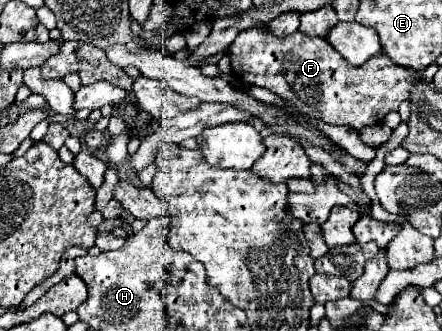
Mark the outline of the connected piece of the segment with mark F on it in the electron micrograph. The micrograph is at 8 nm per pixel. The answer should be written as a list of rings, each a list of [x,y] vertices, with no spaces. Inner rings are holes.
[[[259,23],[251,29],[241,31],[235,41],[227,47],[227,57],[231,59],[233,75],[239,77],[247,85],[265,87],[279,97],[293,103],[301,113],[321,119],[333,125],[347,125],[351,129],[361,129],[365,125],[377,125],[385,119],[389,111],[397,111],[399,103],[411,97],[411,89],[417,85],[415,69],[395,65],[385,53],[371,57],[365,65],[353,67],[347,63],[323,37],[309,37],[299,31],[291,33],[289,37],[275,37],[265,23]]]

